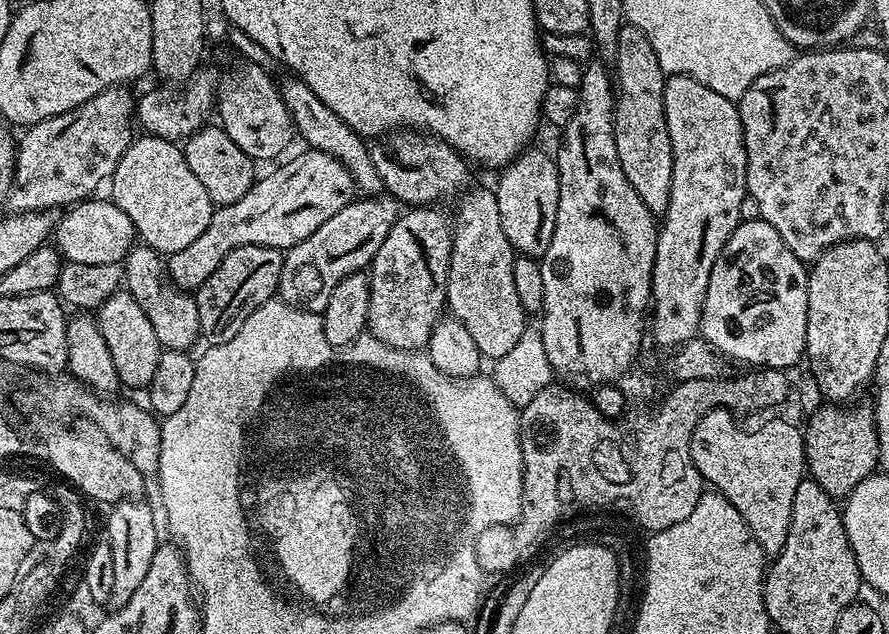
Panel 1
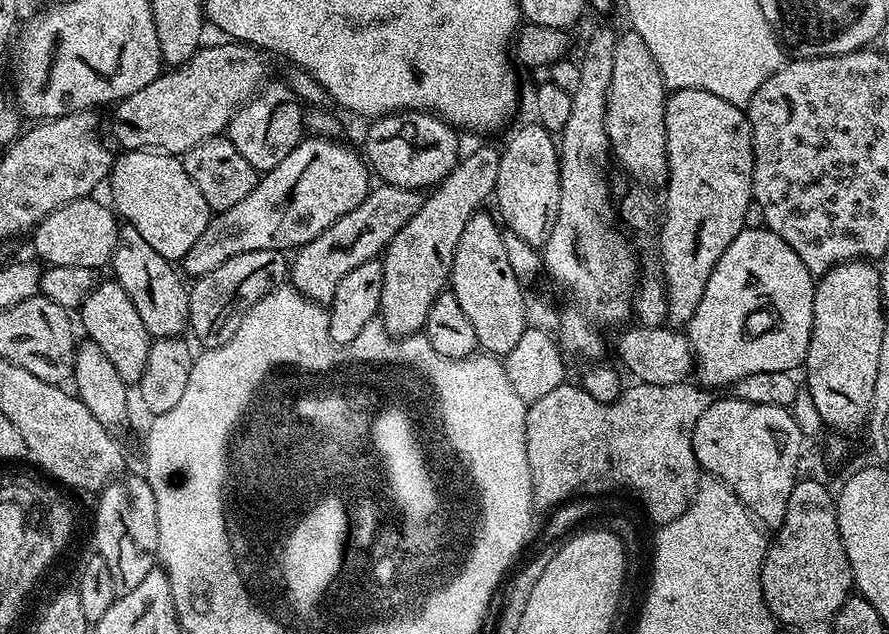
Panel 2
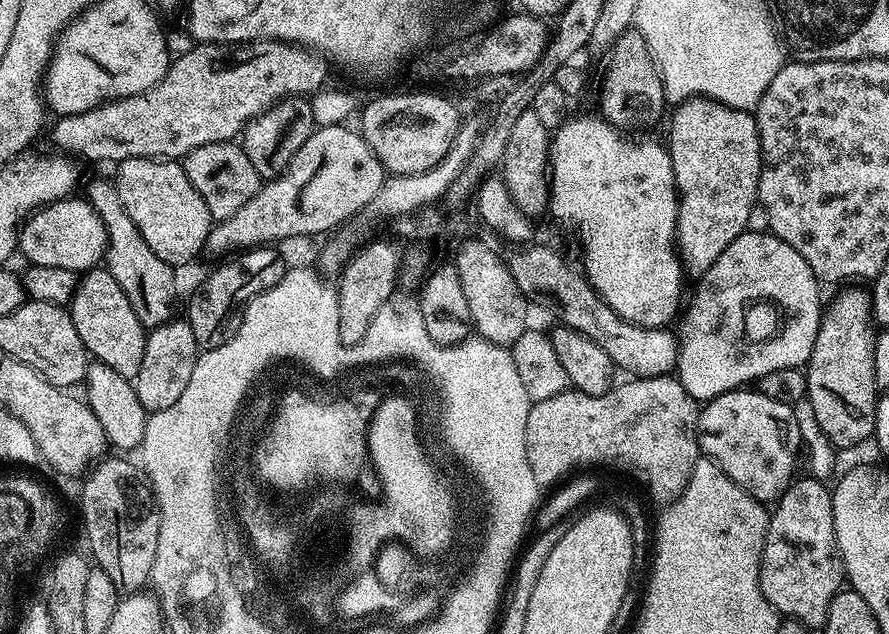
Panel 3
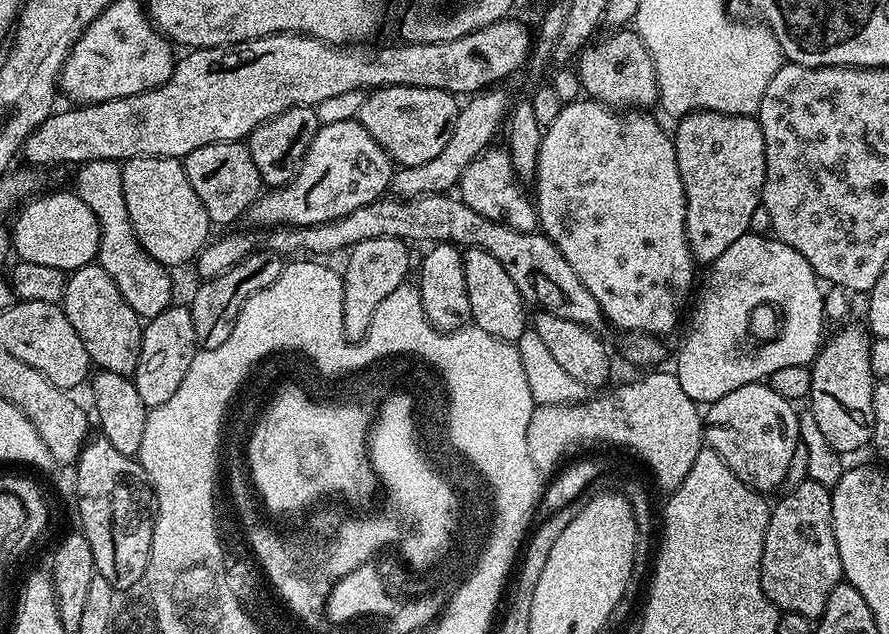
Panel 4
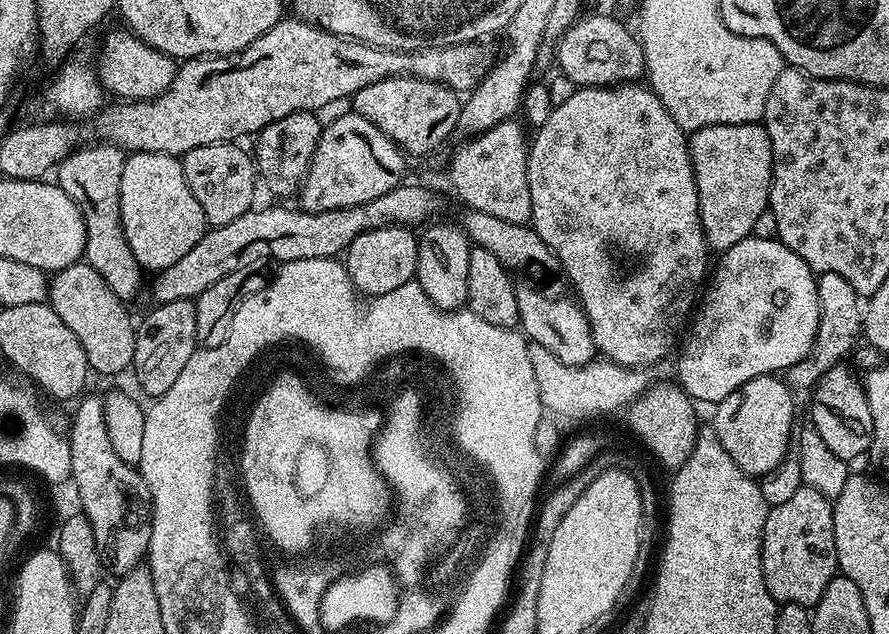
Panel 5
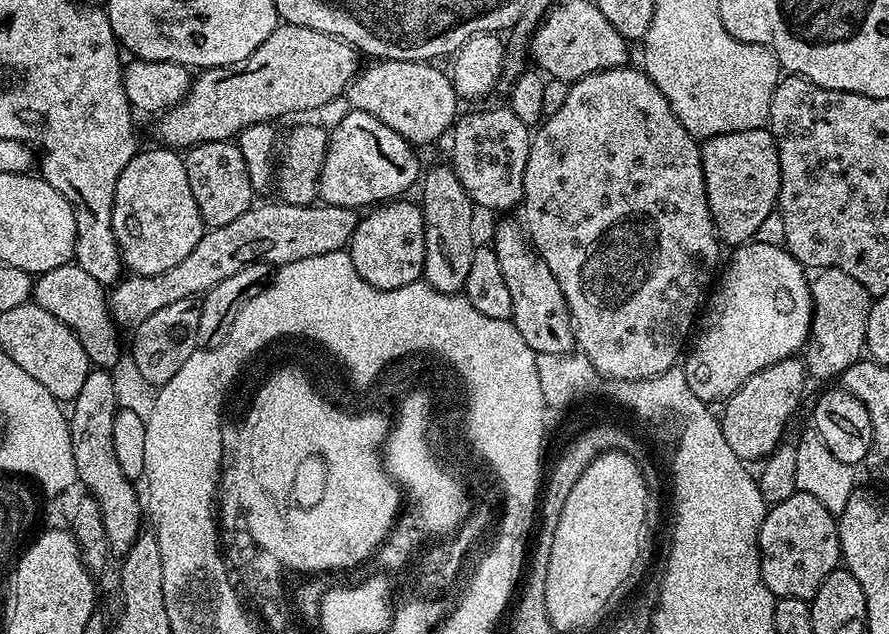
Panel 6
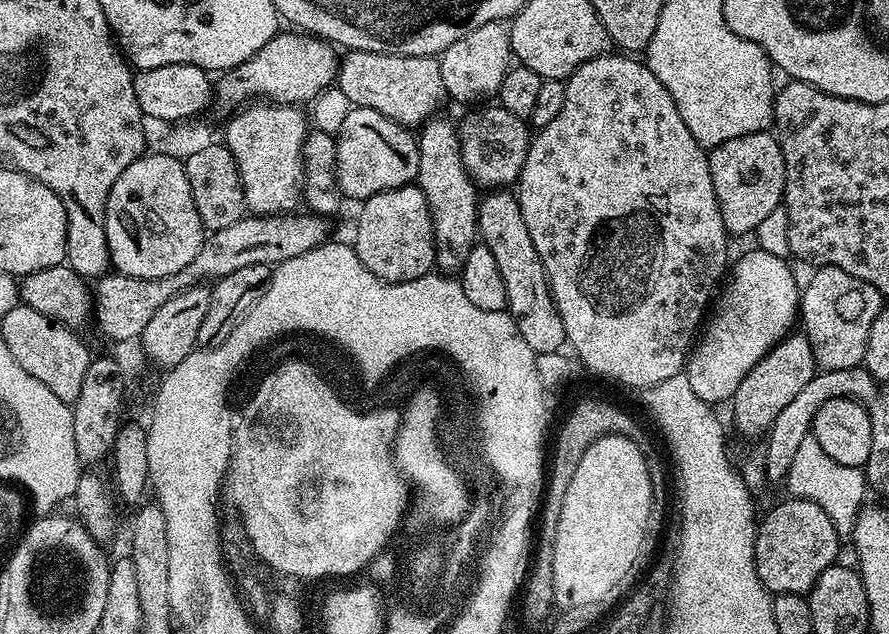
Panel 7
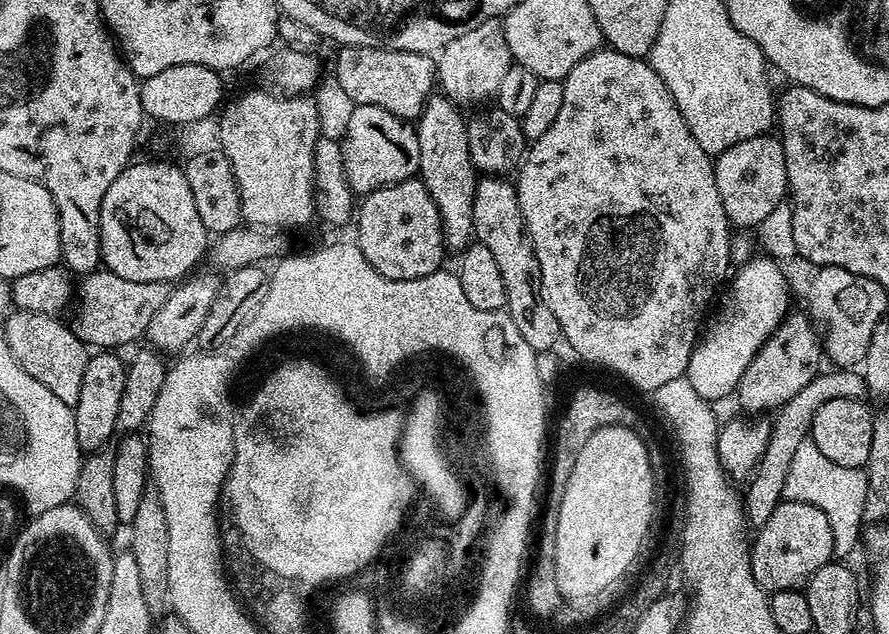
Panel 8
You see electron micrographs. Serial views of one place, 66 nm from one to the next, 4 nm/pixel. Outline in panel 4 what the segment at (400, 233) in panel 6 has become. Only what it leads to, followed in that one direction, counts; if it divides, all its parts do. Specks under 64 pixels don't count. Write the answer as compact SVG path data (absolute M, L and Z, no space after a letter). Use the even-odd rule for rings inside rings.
M393 236L370 238L352 245L347 253L348 265L342 268L342 336L345 341L355 342L364 339L372 325L374 310L378 310L378 306L382 306L382 302L386 302L386 298L390 298L390 294L394 294L394 290L398 290L401 284L409 279L408 248L409 245L405 241Z

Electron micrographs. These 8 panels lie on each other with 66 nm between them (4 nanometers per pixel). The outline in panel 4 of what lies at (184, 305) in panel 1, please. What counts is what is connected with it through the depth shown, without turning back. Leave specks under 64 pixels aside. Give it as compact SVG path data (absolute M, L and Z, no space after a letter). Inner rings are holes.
M89 160L75 169L76 195L94 210L94 218L100 223L100 255L98 262L118 286L122 298L130 302L136 315L145 321L154 319L173 303L172 276L165 265L160 264L138 242L130 214L126 210L126 198L122 190L121 165L115 160Z

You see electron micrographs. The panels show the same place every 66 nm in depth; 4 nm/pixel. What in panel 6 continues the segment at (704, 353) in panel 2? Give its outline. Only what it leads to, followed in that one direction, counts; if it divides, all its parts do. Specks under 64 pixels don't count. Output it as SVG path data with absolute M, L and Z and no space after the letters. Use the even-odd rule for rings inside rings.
M749 242L733 252L719 273L716 293L714 288L682 364L690 390L709 402L727 400L758 370L795 357L807 344L812 325L810 276L787 248Z

